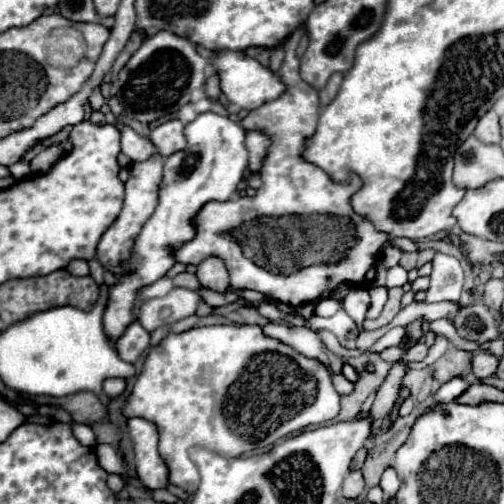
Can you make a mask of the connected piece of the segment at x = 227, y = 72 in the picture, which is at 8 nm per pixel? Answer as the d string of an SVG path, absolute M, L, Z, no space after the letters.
M222 50L220 56L216 56L216 60L212 62L212 66L220 74L220 88L222 88L222 92L238 108L256 110L262 104L272 102L272 100L280 98L286 92L286 84L282 82L282 78L278 76L278 72L270 70L268 66L262 66L258 60L246 56L244 52L232 52L232 50L224 52Z

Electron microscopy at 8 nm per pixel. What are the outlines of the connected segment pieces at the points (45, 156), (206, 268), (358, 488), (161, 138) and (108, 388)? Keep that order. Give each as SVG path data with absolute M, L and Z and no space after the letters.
M62 144L60 146L52 146L52 148L48 148L48 150L44 150L42 154L38 154L32 162L30 162L30 168L32 168L32 172L34 174L40 174L40 172L46 172L60 156L64 154L64 148L62 148Z
M206 258L200 266L198 266L198 272L196 272L198 280L202 286L214 290L214 292L220 292L220 294L226 294L228 288L230 288L230 276L228 276L228 270L224 266L224 262L220 258Z
M352 470L352 472L348 472L348 476L344 478L342 496L344 496L344 498L356 498L356 496L358 496L362 490L364 490L362 472L358 472L358 470Z
M168 120L150 132L150 140L162 156L170 156L178 150L184 150L184 126L186 124L180 120Z
M108 378L108 380L104 380L102 390L108 398L116 398L126 390L126 380L124 378Z

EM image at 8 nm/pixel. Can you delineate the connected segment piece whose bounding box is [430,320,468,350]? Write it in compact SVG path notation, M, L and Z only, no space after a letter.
M434 320L434 322L430 322L430 328L434 328L436 334L446 336L446 338L448 338L450 342L454 342L456 346L460 344L460 348L466 348L466 350L468 350L468 340L464 342L464 340L458 336L458 332L456 332L456 328L454 328L454 324L452 324L450 320Z

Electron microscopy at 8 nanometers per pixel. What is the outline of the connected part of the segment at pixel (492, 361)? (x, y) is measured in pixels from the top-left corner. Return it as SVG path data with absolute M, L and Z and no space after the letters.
M484 350L472 352L472 372L480 380L494 376L496 370L498 370L498 364L500 364L500 358L496 358L490 352L484 352Z

